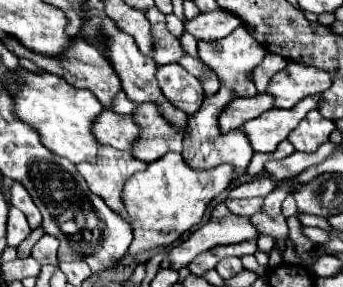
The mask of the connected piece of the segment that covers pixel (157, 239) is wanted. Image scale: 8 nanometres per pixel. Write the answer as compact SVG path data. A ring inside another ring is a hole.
M166 153L158 161L150 163L146 171L136 173L128 179L128 185L124 187L124 203L128 213L132 213L134 223L134 241L130 245L130 253L136 255L140 251L154 249L158 245L170 245L180 239L182 233L186 233L190 227L200 223L208 203L222 191L228 189L228 185L234 179L234 165L218 165L214 169L192 169L180 153Z

